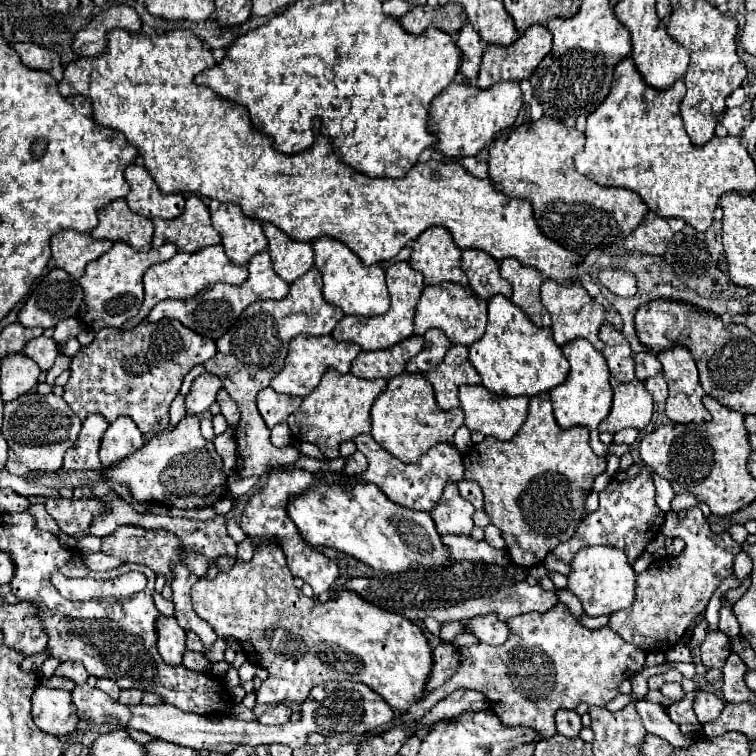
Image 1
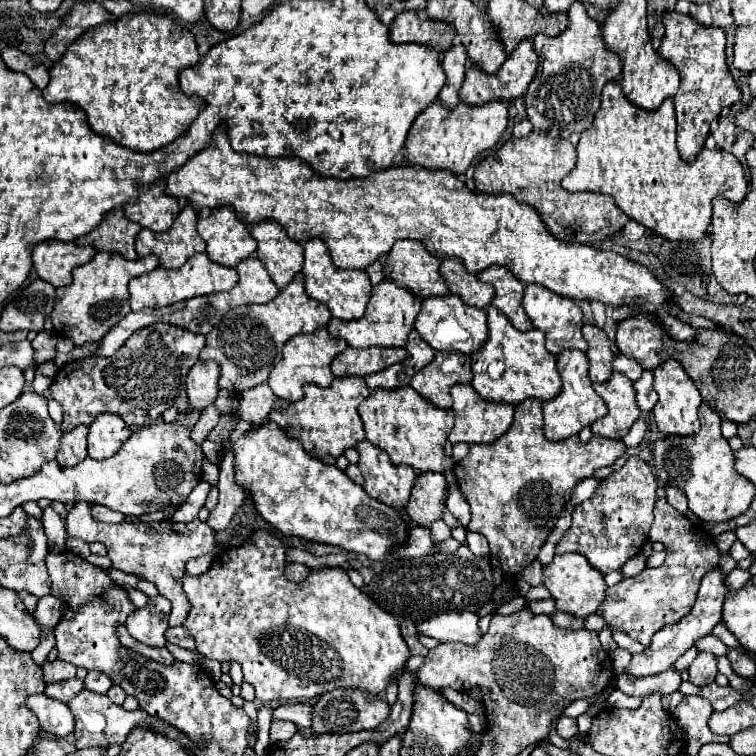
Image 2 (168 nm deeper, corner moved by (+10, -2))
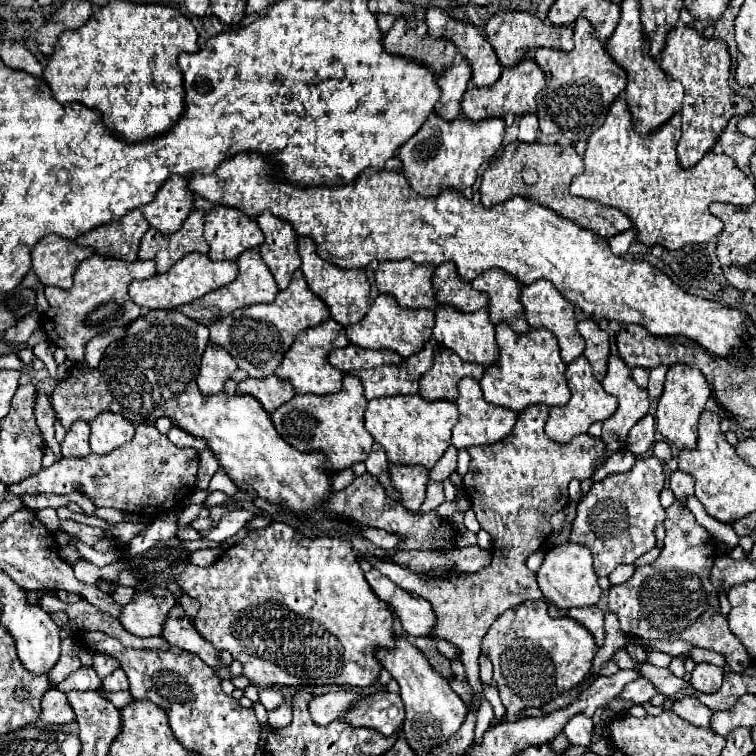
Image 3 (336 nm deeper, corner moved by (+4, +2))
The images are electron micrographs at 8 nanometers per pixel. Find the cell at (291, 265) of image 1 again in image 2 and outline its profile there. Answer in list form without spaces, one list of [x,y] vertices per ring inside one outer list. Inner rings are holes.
[[[276,221],[252,225],[252,235],[258,241],[256,257],[262,261],[278,289],[286,287],[302,269],[302,245],[290,239]]]

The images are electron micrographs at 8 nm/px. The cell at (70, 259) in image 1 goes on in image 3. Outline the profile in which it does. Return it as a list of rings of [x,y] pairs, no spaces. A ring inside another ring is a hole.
[[[46,235],[32,249],[32,269],[42,285],[70,289],[78,263],[92,253],[90,247],[78,247],[64,237]]]

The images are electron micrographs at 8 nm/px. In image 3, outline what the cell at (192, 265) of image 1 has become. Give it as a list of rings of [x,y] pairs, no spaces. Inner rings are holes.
[[[188,253],[168,273],[134,281],[128,291],[130,299],[142,309],[178,309],[180,305],[192,303],[194,299],[232,283],[236,275],[238,275],[238,265],[234,261],[210,261],[208,255]]]

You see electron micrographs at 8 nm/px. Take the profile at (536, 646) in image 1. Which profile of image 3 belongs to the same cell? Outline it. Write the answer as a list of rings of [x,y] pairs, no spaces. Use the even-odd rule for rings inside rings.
[[[526,601],[504,611],[482,641],[482,653],[494,663],[494,679],[506,707],[504,721],[518,721],[522,709],[542,707],[556,695],[582,683],[598,647],[592,635],[570,617],[552,619],[546,601]]]

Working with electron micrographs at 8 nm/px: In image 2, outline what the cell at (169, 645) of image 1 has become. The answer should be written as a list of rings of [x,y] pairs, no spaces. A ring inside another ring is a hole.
[[[162,595],[152,597],[150,603],[142,609],[136,609],[126,619],[128,633],[150,647],[166,647],[166,629],[168,629],[170,601]]]

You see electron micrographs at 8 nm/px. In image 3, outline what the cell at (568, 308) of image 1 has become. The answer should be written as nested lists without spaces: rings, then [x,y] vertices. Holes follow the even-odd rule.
[[[536,281],[532,285],[522,287],[522,295],[520,295],[520,303],[524,307],[526,313],[526,321],[530,325],[530,329],[548,329],[556,335],[558,345],[560,345],[560,355],[562,361],[568,365],[572,363],[576,357],[582,355],[584,351],[584,339],[580,337],[580,333],[576,331],[576,317],[574,317],[574,305],[568,303],[564,297],[558,295],[556,287],[550,281]]]

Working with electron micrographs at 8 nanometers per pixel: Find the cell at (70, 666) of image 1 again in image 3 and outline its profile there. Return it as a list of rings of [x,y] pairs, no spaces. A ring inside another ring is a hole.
[[[66,637],[62,641],[62,655],[58,659],[58,663],[52,667],[52,671],[48,673],[48,679],[58,685],[62,683],[70,673],[74,673],[80,667],[80,659],[78,659],[78,643],[72,637]]]

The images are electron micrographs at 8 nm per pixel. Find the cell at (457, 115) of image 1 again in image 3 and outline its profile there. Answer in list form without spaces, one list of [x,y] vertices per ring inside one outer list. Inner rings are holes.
[[[432,113],[424,121],[420,131],[398,149],[402,175],[422,197],[438,195],[442,189],[454,189],[462,193],[466,187],[474,185],[480,165],[494,157],[494,153],[502,145],[504,131],[506,125],[502,119],[484,119],[472,123],[464,115],[460,115],[454,121],[444,121],[442,117]]]

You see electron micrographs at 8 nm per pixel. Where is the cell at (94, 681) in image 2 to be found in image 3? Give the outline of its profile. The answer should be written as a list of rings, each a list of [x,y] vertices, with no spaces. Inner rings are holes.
[[[96,653],[96,655],[94,655],[94,663],[92,663],[92,667],[94,667],[96,673],[104,679],[104,677],[108,677],[112,671],[116,671],[116,669],[120,667],[120,663],[118,663],[114,657],[110,657],[110,655]]]

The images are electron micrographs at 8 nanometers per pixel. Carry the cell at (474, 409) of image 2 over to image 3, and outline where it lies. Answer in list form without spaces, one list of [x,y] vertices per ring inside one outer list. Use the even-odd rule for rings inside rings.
[[[464,377],[458,385],[458,391],[460,391],[460,397],[456,403],[458,403],[460,417],[458,417],[458,423],[452,427],[452,445],[456,449],[468,449],[472,445],[494,445],[510,435],[510,431],[516,423],[516,417],[518,417],[516,411],[486,403],[478,381],[472,377]]]

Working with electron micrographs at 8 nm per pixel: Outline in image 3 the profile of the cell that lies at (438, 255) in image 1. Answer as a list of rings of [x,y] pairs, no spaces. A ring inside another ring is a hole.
[[[384,261],[376,269],[376,287],[380,293],[392,295],[404,309],[436,309],[432,275],[434,265]]]

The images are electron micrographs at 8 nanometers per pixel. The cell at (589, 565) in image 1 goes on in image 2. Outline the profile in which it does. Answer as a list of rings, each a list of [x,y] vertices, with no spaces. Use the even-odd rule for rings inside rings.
[[[578,553],[556,555],[554,561],[548,567],[544,567],[544,585],[556,599],[556,607],[574,617],[588,617],[596,613],[596,609],[606,599],[606,587],[608,587],[604,581],[604,575],[596,567],[590,567],[584,555],[578,555]]]

